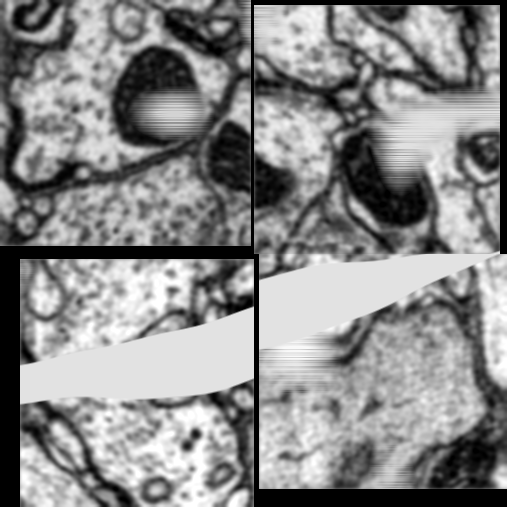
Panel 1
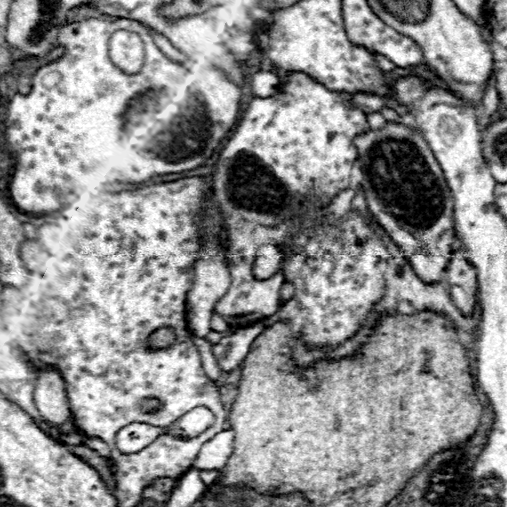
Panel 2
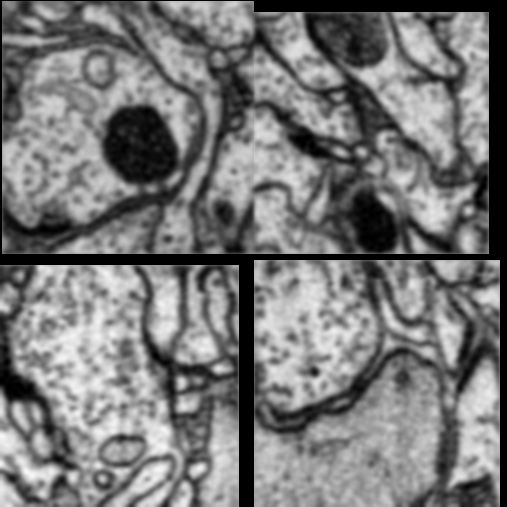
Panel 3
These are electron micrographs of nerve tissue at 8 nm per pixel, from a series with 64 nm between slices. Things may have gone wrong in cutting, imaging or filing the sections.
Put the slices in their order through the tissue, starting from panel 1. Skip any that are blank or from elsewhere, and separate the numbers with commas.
1, 2, 3

